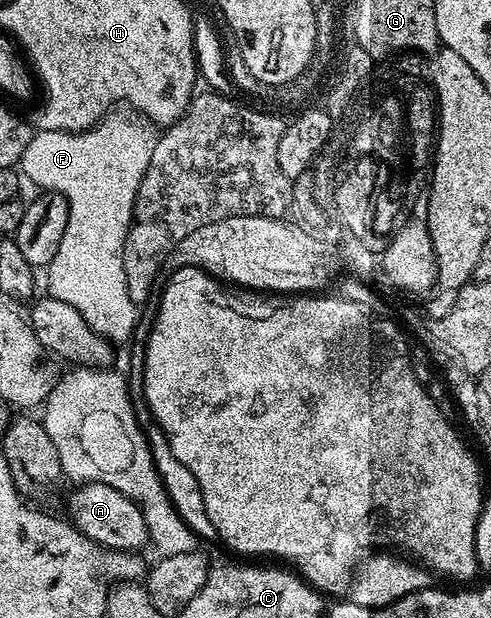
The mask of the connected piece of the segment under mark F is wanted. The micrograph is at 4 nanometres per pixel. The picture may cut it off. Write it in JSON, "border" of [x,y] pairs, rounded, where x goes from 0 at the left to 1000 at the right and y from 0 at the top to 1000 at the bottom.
{"border":[[[228,176],[220,180],[183,212],[79,212],[77,215],[65,217],[59,235],[51,241],[43,259],[43,283],[53,294],[57,290],[59,294],[73,296],[75,301],[88,303],[79,306],[86,306],[90,311],[124,316],[136,324],[136,375],[128,380],[128,390],[120,395],[108,422],[92,434],[92,445],[96,445],[94,469],[116,487],[132,487],[132,494],[149,494],[149,500],[157,500],[157,506],[165,506],[165,513],[193,540],[208,542],[212,549],[234,558],[255,553],[275,536],[273,503],[279,503],[279,494],[263,481],[263,468],[255,461],[251,392],[271,359],[279,306],[295,286],[295,273],[303,273],[303,261],[308,259],[308,249],[316,239],[316,227],[320,223],[318,207],[310,204],[301,194],[285,189],[281,184],[269,183],[265,178],[242,178],[244,176]]]}

